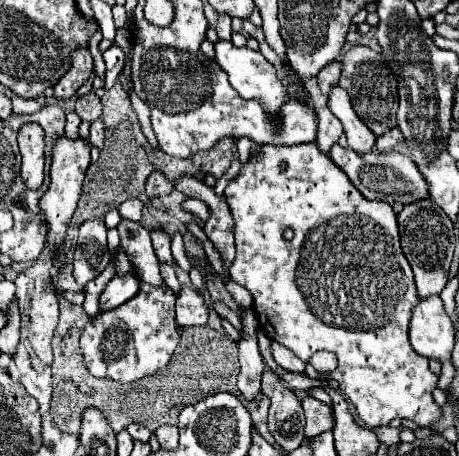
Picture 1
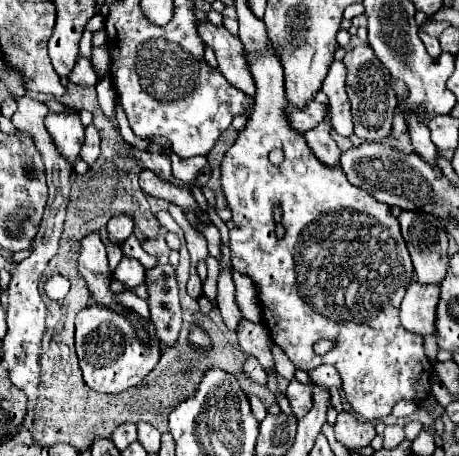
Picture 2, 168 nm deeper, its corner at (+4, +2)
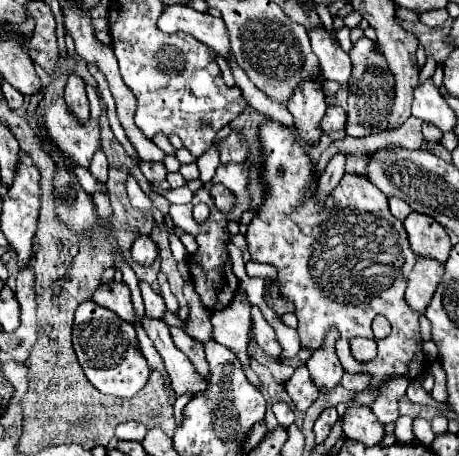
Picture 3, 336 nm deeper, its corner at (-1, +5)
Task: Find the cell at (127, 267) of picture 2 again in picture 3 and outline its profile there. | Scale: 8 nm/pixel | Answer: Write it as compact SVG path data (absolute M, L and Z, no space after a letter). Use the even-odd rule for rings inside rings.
M137 237L131 249L131 257L139 265L151 265L159 255L157 245L151 241L151 237Z

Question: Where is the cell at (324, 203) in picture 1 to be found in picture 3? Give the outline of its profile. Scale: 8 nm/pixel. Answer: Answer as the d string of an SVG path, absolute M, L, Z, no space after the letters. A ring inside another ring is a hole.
M265 119L259 125L259 143L263 149L261 163L261 181L265 187L263 205L255 213L253 221L247 225L247 249L251 253L251 261L269 263L279 273L279 297L293 301L295 317L299 319L297 333L303 349L317 351L323 347L325 335L329 329L339 331L339 339L335 341L335 353L347 373L369 373L369 391L379 391L389 379L407 377L411 381L425 375L425 367L429 367L423 339L419 333L419 313L415 313L405 303L405 285L407 277L417 261L405 227L399 219L395 219L389 211L387 197L379 193L363 175L345 173L339 185L325 197L323 203L317 201L317 185L313 185L313 175L317 165L307 153L307 147L297 141L293 131L283 123L273 119ZM283 167L283 175L277 175L277 169ZM375 315L385 315L391 323L391 335L377 341L379 353L373 361L357 361L351 353L349 341L353 337L373 339L371 321Z

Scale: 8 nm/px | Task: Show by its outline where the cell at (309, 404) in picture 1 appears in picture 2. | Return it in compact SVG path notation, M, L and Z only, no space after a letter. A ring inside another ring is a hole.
M296 378L290 380L288 384L288 390L286 390L286 398L296 414L296 418L302 418L310 408L312 408L312 394L310 394L310 388L302 382L298 382Z

